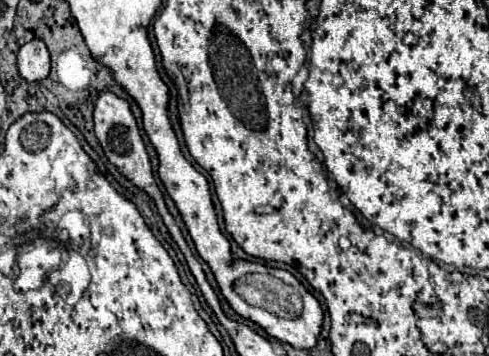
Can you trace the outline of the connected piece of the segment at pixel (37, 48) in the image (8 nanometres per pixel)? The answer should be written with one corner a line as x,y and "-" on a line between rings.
40,39
24,43
18,51
18,71
26,81
42,81
50,73
50,55

